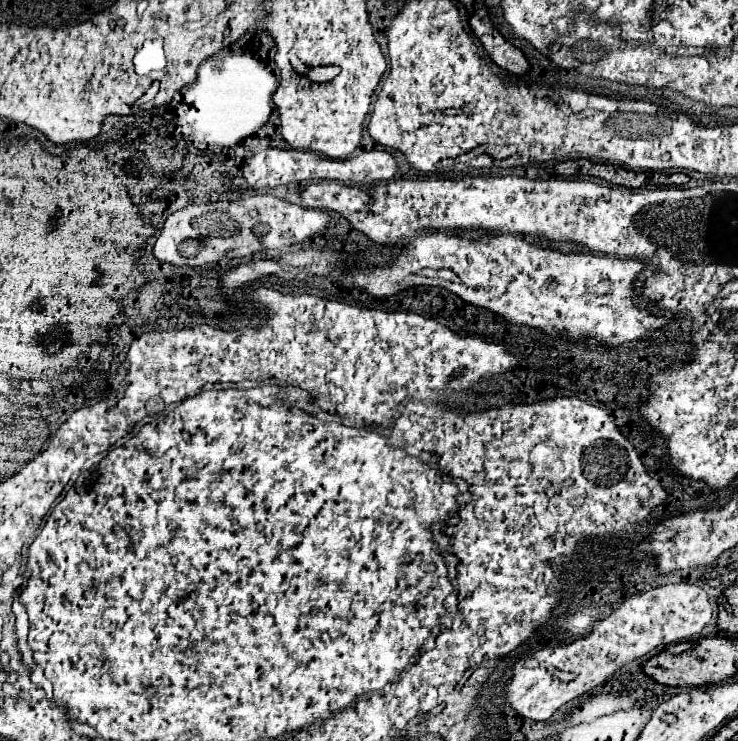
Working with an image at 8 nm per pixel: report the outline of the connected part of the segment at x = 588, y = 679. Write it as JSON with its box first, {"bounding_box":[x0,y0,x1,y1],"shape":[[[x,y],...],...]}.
{"bounding_box":[506,583,712,721],"shape":[[[676,583],[656,587],[648,593],[626,599],[608,619],[594,625],[594,631],[570,645],[546,647],[524,655],[514,665],[514,677],[506,683],[506,699],[522,717],[546,721],[554,711],[574,697],[592,691],[626,663],[636,661],[660,645],[696,637],[710,621],[712,605],[708,593],[698,585]]]}

